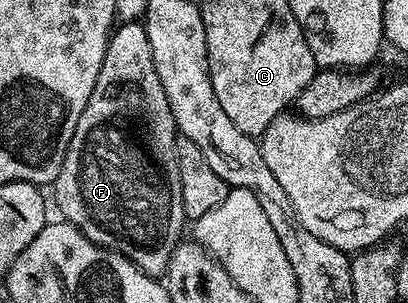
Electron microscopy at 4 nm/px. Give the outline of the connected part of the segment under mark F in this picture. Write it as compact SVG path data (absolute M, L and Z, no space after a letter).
M137 20L119 24L110 34L110 41L106 45L104 63L100 67L100 75L96 79L96 87L92 87L92 95L84 107L84 115L80 115L80 123L76 123L76 131L72 135L72 143L68 143L68 151L64 155L64 163L60 167L60 175L54 181L52 192L54 201L58 204L61 216L70 225L85 235L94 244L113 249L128 258L136 267L140 267L151 275L165 274L170 256L178 242L183 240L182 224L187 224L188 218L184 215L184 207L180 199L180 171L176 167L176 130L172 107L168 107L168 95L164 95L164 87L160 83L160 75L156 75L156 63L152 63L152 47L148 47L148 35L145 24Z

